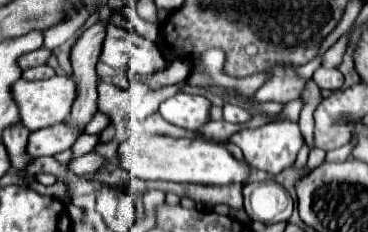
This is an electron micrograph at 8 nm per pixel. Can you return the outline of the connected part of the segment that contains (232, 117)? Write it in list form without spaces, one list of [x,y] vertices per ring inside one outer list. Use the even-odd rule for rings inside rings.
[[[224,105],[224,119],[230,123],[246,123],[252,115],[238,105]]]

